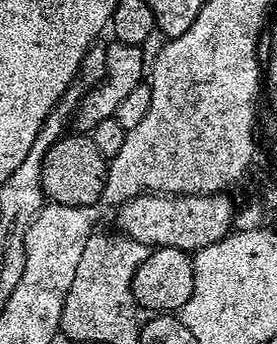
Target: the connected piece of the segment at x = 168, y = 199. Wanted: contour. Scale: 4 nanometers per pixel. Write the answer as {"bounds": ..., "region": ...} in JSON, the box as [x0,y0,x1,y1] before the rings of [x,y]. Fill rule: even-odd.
{"bounds":[115,192,234,251],"region":[[[141,192],[139,197],[128,197],[116,213],[115,228],[124,236],[149,247],[174,247],[195,251],[218,243],[234,225],[234,208],[224,193],[186,193],[169,195]]]}

